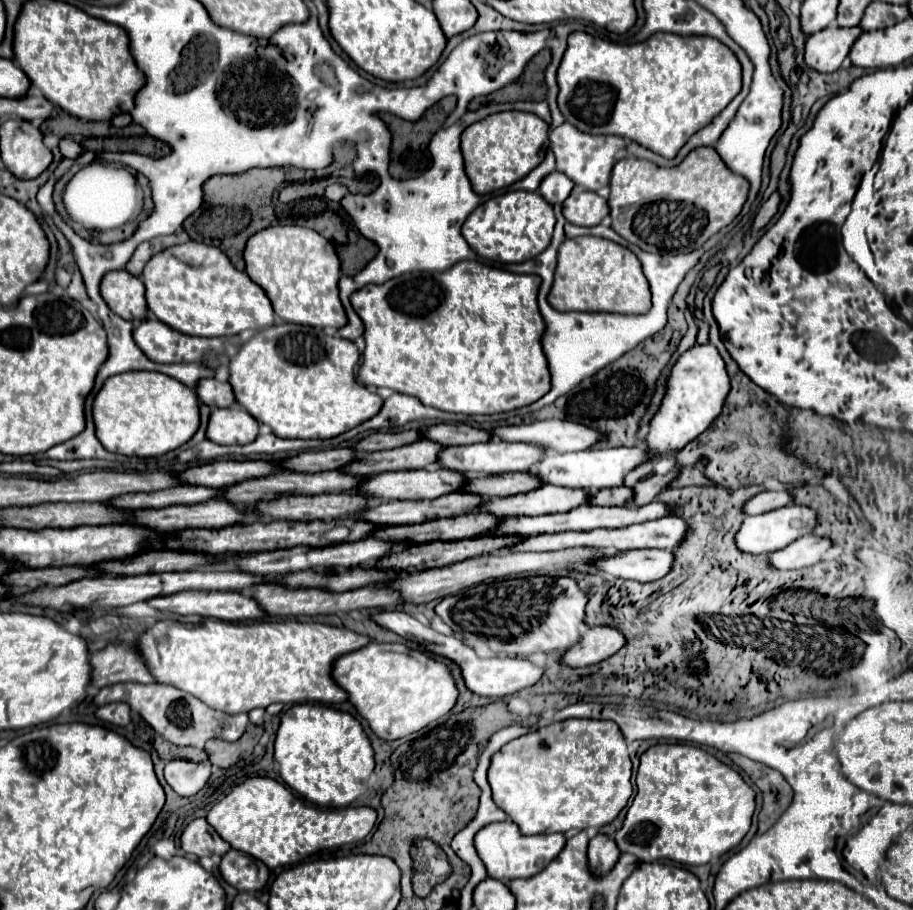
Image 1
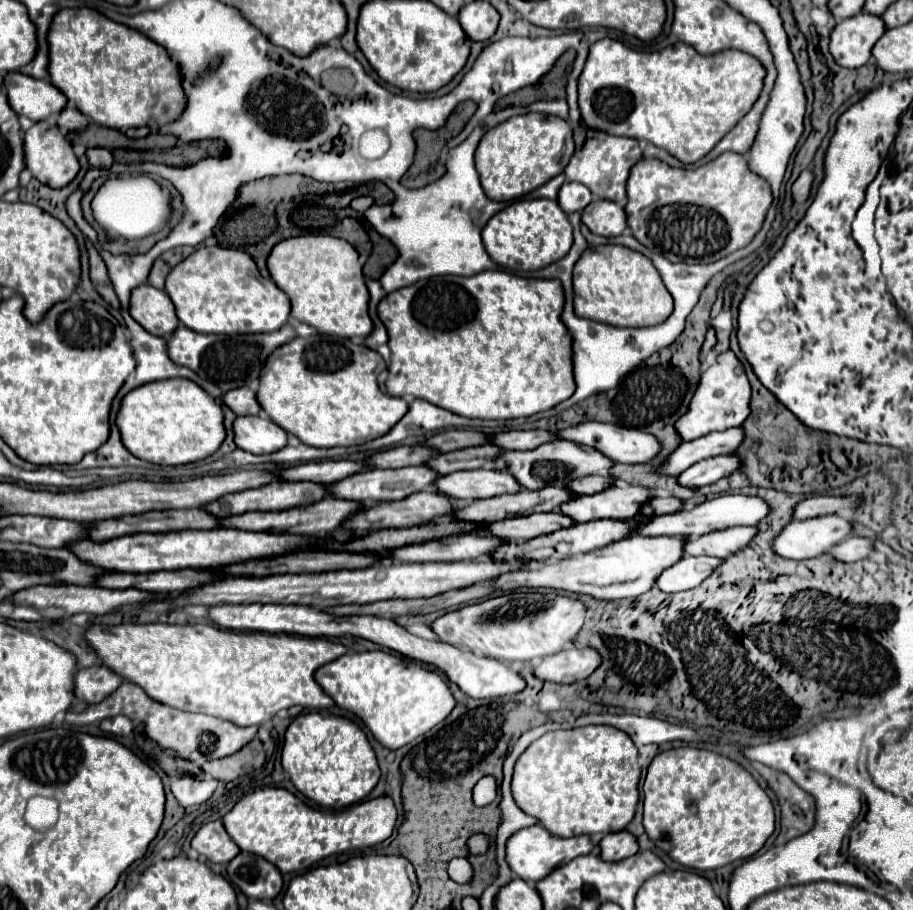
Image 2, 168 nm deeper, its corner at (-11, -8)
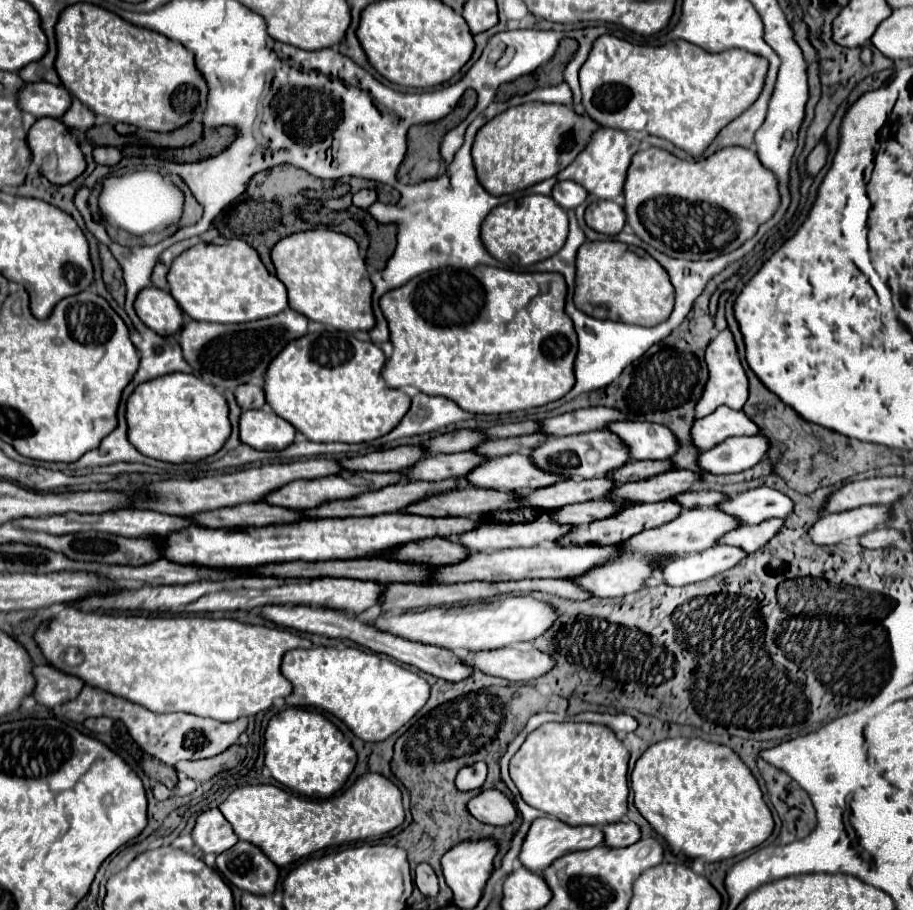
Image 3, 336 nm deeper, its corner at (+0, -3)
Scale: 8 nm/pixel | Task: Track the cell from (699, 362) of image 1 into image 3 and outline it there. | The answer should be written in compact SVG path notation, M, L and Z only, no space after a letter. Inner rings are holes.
M730 329L720 331L718 337L714 341L710 341L710 345L706 349L706 363L708 363L710 377L708 377L704 395L696 405L696 419L714 413L720 405L728 405L730 409L742 409L742 405L748 399L748 377L746 377L744 367L740 363L738 349L736 349L736 343L734 343L734 335L732 335Z

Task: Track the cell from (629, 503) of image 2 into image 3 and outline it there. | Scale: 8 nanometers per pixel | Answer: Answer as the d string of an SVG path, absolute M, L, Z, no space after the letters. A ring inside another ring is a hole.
M674 469L644 481L624 483L612 491L608 499L614 501L632 501L632 503L652 503L668 501L684 491L690 491L694 483L700 483L702 475L688 469Z

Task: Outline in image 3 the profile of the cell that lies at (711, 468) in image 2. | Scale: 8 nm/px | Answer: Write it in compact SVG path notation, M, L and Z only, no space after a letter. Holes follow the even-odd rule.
M764 435L730 437L724 443L704 451L698 459L700 467L710 473L740 473L760 463L770 449Z

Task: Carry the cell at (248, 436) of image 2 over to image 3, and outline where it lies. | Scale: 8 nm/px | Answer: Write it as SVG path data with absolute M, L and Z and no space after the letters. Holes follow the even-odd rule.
M244 411L240 417L240 439L254 449L286 449L294 437L294 427L276 413Z

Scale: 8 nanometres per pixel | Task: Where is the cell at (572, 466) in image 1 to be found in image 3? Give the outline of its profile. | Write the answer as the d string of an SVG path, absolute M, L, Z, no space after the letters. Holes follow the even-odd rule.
M720 407L708 417L696 419L692 427L692 441L702 451L712 449L714 445L722 443L728 437L738 435L756 435L760 429L756 423L750 421L748 415L742 411L734 411L728 407Z

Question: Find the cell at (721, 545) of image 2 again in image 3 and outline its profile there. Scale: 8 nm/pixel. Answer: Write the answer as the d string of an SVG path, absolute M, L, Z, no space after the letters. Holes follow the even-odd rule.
M768 519L758 525L742 525L730 533L726 533L720 543L736 545L748 553L754 553L754 551L762 549L782 529L782 525L784 525L782 519Z

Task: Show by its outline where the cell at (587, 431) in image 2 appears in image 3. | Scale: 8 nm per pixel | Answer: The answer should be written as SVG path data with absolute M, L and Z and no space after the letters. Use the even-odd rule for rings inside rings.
M644 421L610 423L608 431L616 433L628 445L634 459L670 459L680 443L678 437L664 425Z

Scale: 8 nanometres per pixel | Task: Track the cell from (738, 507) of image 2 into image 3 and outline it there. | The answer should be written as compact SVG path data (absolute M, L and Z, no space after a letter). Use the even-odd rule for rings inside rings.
M758 487L746 493L740 493L736 497L730 497L718 507L724 509L724 513L738 517L742 523L754 525L774 517L780 517L780 519L788 517L788 513L792 513L794 503L782 491L776 491L770 487Z

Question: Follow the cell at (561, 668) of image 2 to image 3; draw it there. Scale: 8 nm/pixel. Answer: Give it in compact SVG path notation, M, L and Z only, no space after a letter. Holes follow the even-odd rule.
M504 647L494 651L476 651L466 653L462 657L464 665L472 667L474 671L482 671L486 675L502 677L508 681L530 681L554 667L550 655L538 649L518 649L518 647Z

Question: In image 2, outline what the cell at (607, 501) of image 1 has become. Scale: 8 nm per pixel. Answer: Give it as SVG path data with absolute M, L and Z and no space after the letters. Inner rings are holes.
M651 498L651 502L647 502L647 506L641 506L639 514L645 514L645 516L657 516L657 514L673 514L681 510L681 500L677 498Z

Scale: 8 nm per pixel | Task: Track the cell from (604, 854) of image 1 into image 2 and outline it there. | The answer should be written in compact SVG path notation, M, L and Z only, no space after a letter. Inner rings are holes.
M613 832L613 834L607 834L603 836L603 840L599 842L599 848L601 848L601 860L609 860L609 862L617 862L617 860L625 860L633 854L637 854L639 846L637 846L637 840L633 834L629 832Z

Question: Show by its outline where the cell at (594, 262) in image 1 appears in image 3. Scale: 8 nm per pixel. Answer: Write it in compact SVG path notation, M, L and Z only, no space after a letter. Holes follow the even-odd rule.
M586 241L576 255L576 293L574 305L596 319L622 321L642 327L654 327L666 321L674 309L674 287L668 281L666 269L650 257L642 247L632 247L620 241Z

